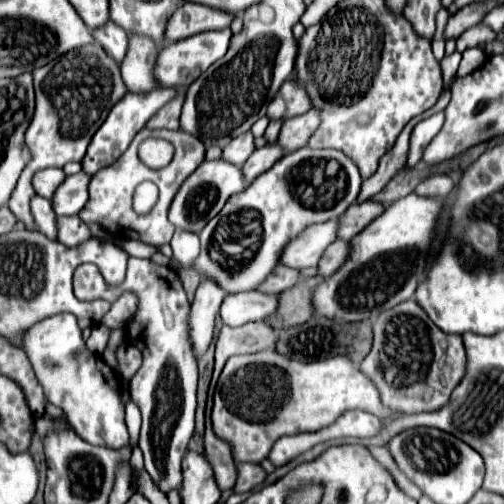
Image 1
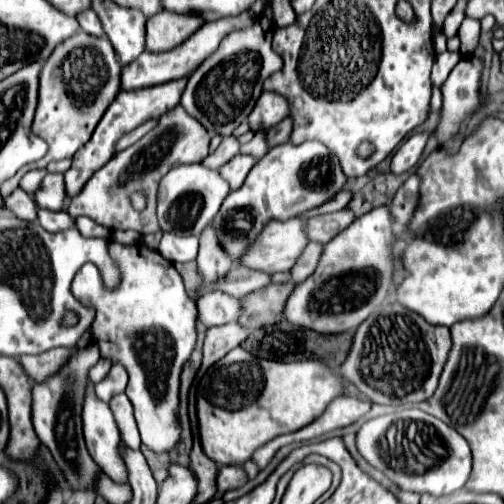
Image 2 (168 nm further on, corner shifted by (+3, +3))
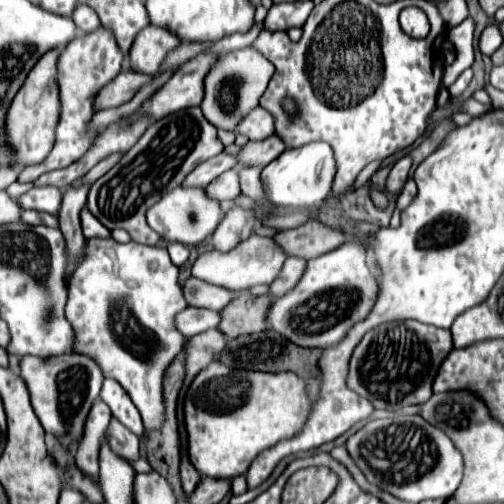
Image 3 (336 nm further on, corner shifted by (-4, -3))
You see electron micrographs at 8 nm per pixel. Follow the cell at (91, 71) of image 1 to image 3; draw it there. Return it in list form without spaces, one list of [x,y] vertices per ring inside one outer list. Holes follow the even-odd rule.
[[[101,27],[99,31],[93,31],[91,35],[75,37],[61,51],[59,63],[57,63],[61,111],[59,111],[59,123],[55,129],[55,145],[53,145],[51,155],[43,163],[39,163],[35,167],[25,167],[19,173],[19,179],[17,179],[19,183],[35,181],[39,175],[43,175],[47,171],[63,169],[63,167],[75,163],[77,159],[81,159],[91,149],[91,145],[95,143],[95,139],[99,135],[97,129],[87,129],[89,121],[93,119],[93,113],[95,113],[95,107],[93,107],[95,97],[109,81],[113,81],[119,75],[121,61],[123,61],[123,53],[119,51],[111,31],[107,31],[105,27]]]

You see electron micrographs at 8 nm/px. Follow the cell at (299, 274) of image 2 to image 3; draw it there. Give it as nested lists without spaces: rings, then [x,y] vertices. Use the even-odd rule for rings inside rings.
[[[289,257],[287,263],[283,265],[283,271],[279,275],[279,279],[275,279],[275,283],[271,283],[271,295],[273,297],[283,297],[287,295],[303,277],[307,269],[307,259],[301,257]]]

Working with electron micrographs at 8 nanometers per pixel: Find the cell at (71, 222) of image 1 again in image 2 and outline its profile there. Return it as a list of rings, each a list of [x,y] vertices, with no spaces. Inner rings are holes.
[[[38,209],[38,221],[40,225],[50,231],[50,233],[56,233],[56,231],[64,231],[68,227],[72,227],[72,219],[66,211],[48,211],[48,209]]]

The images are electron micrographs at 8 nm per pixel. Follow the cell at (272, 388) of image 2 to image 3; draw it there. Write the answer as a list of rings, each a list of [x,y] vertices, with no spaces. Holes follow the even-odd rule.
[[[215,361],[211,363],[211,367],[205,367],[195,377],[185,395],[185,423],[189,433],[191,463],[195,463],[195,469],[207,477],[233,479],[237,475],[245,475],[251,461],[261,451],[273,447],[279,441],[295,437],[307,423],[311,411],[313,411],[313,401],[307,395],[307,383],[297,373],[293,371],[265,373],[265,371],[233,369]]]

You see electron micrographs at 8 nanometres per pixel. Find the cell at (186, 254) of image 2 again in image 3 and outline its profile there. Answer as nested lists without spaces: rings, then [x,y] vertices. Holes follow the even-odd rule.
[[[169,243],[167,245],[167,251],[169,251],[169,255],[171,255],[171,261],[175,263],[175,265],[183,265],[187,259],[189,259],[189,247],[187,245],[183,245],[183,243]]]

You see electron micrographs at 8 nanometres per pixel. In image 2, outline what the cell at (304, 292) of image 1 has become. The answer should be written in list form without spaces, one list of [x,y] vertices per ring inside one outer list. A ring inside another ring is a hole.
[[[270,283],[258,291],[252,291],[242,299],[244,309],[238,323],[250,331],[260,329],[264,325],[280,323],[282,309],[292,289],[294,289],[292,283]]]

